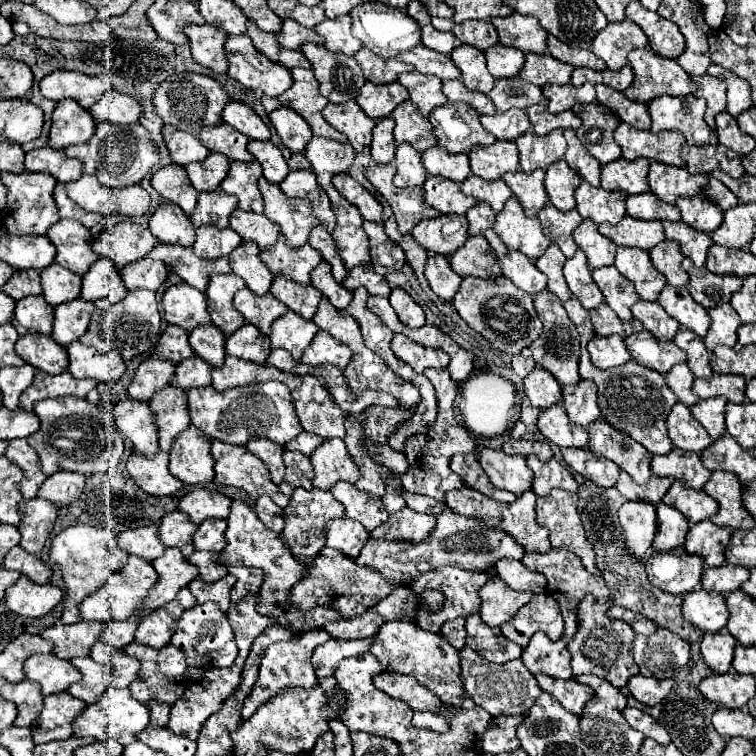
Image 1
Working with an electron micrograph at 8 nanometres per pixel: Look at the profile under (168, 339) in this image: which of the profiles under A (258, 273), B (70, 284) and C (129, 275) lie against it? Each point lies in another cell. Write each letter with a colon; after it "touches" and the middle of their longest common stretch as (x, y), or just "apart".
A: apart
B: apart
C: apart

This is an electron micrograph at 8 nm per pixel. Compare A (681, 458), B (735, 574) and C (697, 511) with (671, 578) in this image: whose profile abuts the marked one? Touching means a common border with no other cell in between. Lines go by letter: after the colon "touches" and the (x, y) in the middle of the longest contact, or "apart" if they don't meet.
A: apart
B: touches (701, 576)
C: apart

